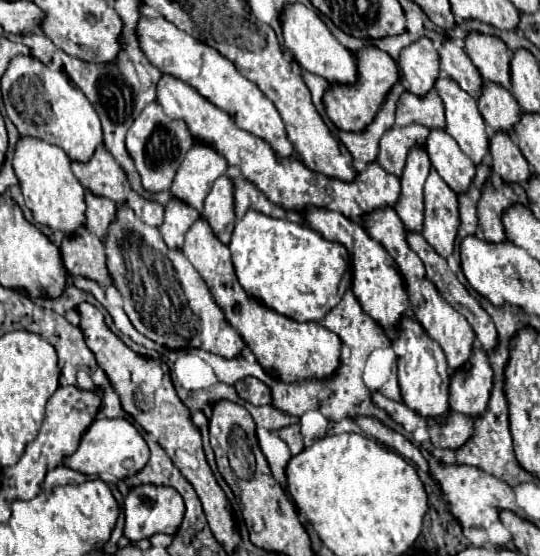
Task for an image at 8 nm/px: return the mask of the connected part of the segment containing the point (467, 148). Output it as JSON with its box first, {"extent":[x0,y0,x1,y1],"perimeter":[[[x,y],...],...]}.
{"extent":[435,78,489,164],"perimeter":[[[439,78],[435,90],[445,104],[447,132],[473,164],[481,164],[489,152],[489,134],[477,102],[449,78]]]}

